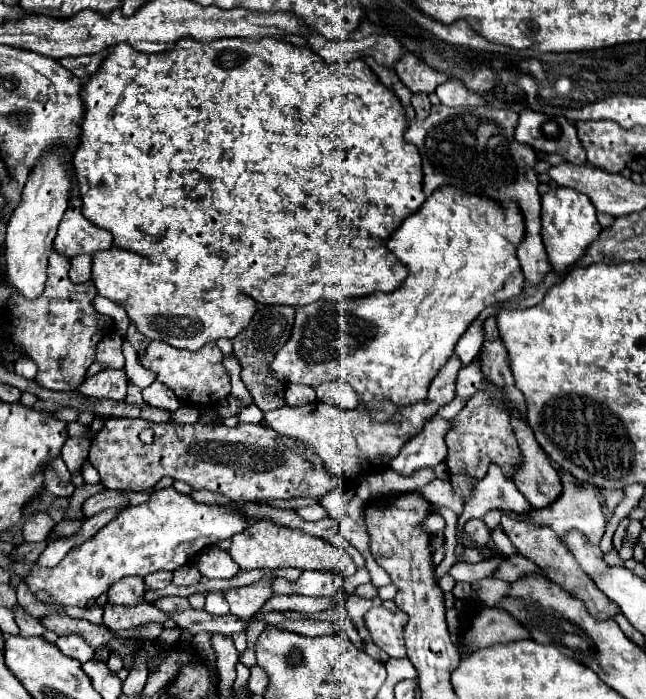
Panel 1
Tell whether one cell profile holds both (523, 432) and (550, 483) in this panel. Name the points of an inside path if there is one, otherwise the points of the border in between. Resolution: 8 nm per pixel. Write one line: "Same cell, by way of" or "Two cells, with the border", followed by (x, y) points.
Same cell, by way of (536, 458)

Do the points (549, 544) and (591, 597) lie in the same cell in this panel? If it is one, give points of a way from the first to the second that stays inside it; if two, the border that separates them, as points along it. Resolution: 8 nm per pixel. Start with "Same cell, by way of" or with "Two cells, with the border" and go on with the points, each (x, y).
Same cell, by way of (547, 548)

